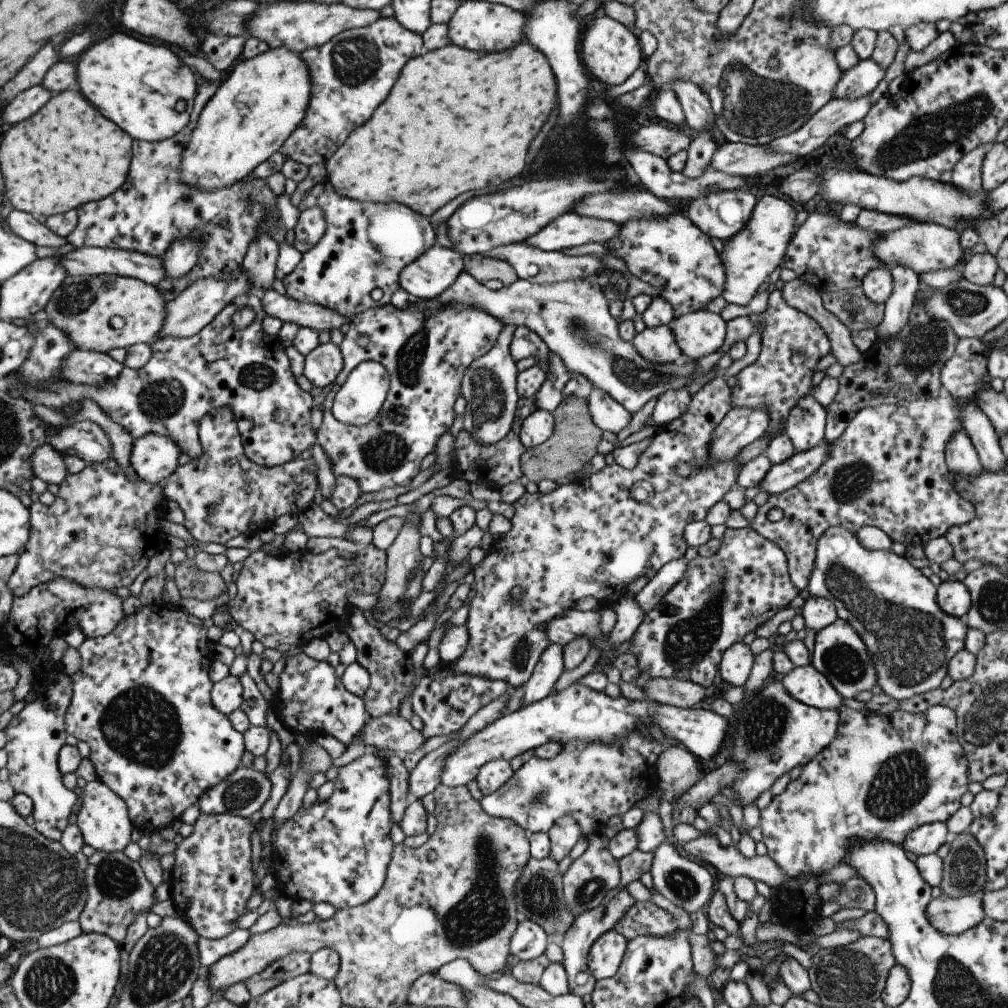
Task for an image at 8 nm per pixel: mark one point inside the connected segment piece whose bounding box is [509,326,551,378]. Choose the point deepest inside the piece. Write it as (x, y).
(524, 342)

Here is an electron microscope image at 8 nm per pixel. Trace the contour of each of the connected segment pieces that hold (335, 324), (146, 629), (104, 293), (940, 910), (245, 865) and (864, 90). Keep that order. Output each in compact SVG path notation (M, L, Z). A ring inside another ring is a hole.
M272 289L265 290L258 295L263 313L269 317L279 318L282 323L293 322L299 327L308 327L315 331L330 331L339 329L339 326L349 323L350 320L337 312L331 312L329 308L291 300Z
M159 602L142 606L139 612L124 616L106 636L85 638L77 648L79 670L69 676L71 699L64 715L66 735L73 736L77 741L87 742L88 759L93 763L97 780L123 800L132 829L136 828L144 834L158 833L175 820L180 820L181 814L191 804L195 804L207 788L217 786L220 780L225 780L227 776L233 774L241 764L244 751L242 735L231 727L227 716L219 714L210 704L210 691L213 684L208 678L209 668L213 662L211 647L212 644L206 638L206 629L203 628L201 620L184 614L171 604Z
M80 275L63 280L42 313L47 320L67 334L67 339L76 349L107 353L109 350L147 343L157 336L163 318L166 302L155 286L139 280L112 275ZM119 316L123 319L123 328L115 330L109 325L109 319Z
M981 893L946 896L940 894L931 898L925 908L925 918L934 930L945 935L963 934L975 928L983 920Z
M234 813L199 814L193 832L176 846L175 862L167 884L174 909L193 928L197 936L223 938L233 932L230 925L248 912L247 901L256 891L251 870L250 836L256 824Z
M870 57L859 60L851 70L842 72L837 80L830 100L857 100L861 96L867 96L879 84L885 75L885 70L875 64Z

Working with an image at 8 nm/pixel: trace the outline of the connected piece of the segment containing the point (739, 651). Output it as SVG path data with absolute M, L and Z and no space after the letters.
M743 643L733 644L723 652L717 670L719 678L730 687L744 687L749 676L754 656Z

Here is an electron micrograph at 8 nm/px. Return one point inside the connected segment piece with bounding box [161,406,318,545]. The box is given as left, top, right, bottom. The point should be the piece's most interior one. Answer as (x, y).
(248, 497)

